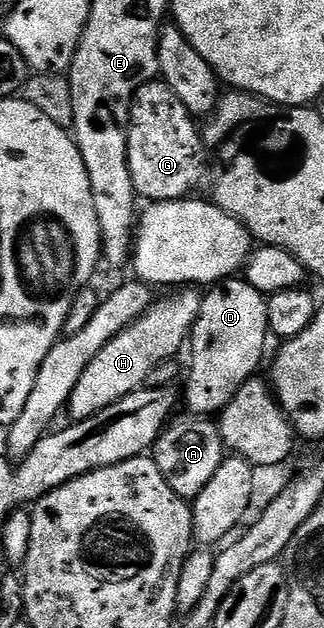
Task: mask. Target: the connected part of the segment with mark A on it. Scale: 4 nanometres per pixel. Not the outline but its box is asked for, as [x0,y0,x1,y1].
[151,414,227,501]

